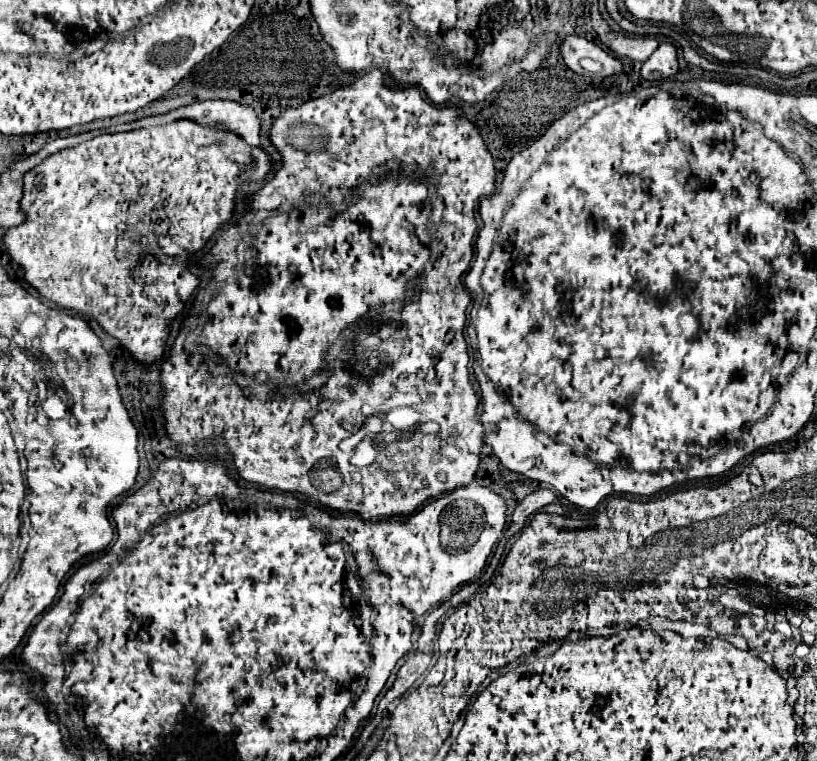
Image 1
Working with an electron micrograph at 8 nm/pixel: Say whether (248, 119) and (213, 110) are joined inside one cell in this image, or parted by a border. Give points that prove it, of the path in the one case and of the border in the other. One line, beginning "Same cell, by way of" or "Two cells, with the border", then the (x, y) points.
Same cell, by way of (231, 112)

